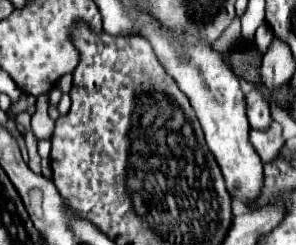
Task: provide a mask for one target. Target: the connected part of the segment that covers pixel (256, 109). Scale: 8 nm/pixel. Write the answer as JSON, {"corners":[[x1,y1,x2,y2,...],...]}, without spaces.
{"corners":[[252,88,250,92,244,94,246,98,246,116,250,122,250,128,254,130,264,130,270,126,272,118,270,118,270,106,268,100,264,98,264,94,256,88]]}

